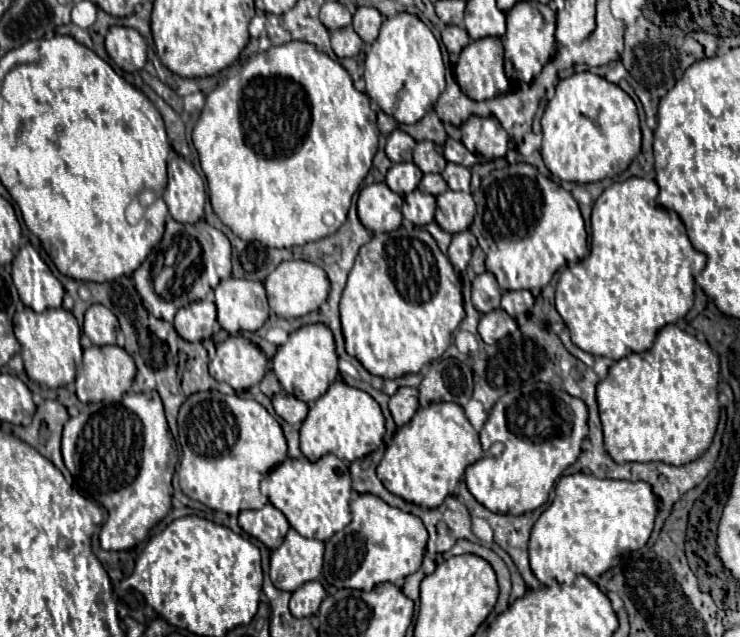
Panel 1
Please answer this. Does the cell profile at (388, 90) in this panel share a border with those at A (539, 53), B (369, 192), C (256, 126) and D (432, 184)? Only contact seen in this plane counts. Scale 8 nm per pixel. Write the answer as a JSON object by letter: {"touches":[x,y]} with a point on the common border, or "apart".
{"A":"apart","B":"apart","C":{"touches":[369,99]},"D":"apart"}

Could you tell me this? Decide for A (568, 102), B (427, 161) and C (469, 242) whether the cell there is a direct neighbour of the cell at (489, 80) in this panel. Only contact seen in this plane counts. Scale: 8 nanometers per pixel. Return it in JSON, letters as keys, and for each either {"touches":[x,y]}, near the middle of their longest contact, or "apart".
{"A":"apart","B":"apart","C":"apart"}

